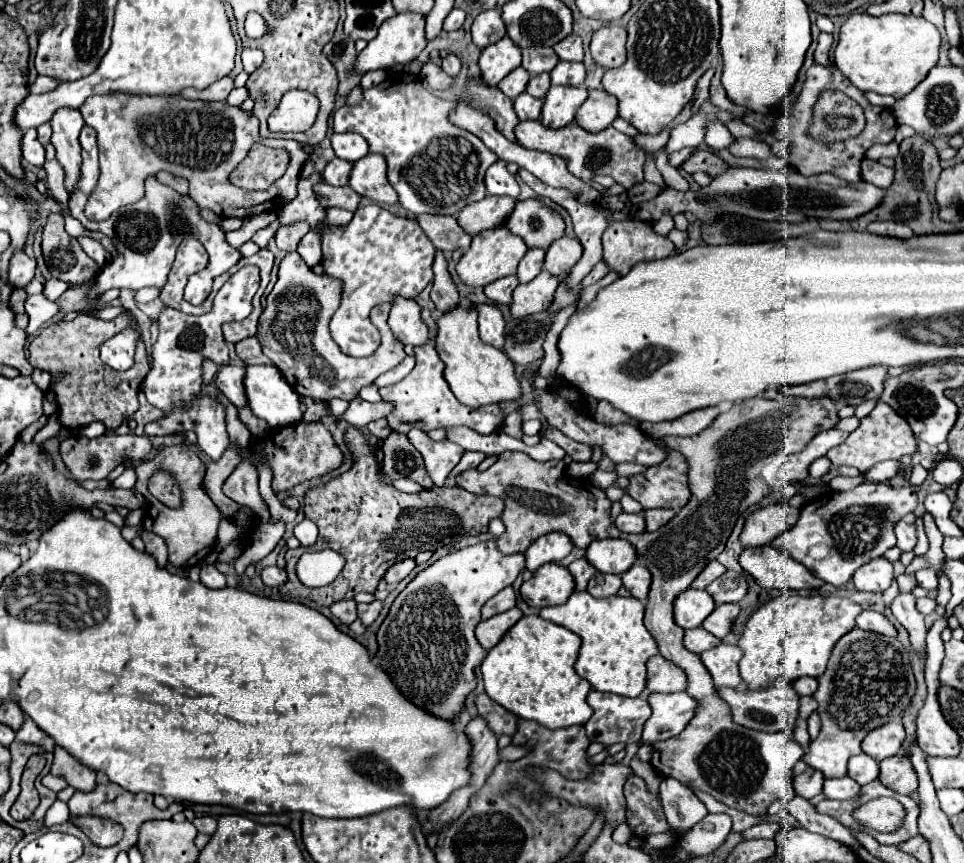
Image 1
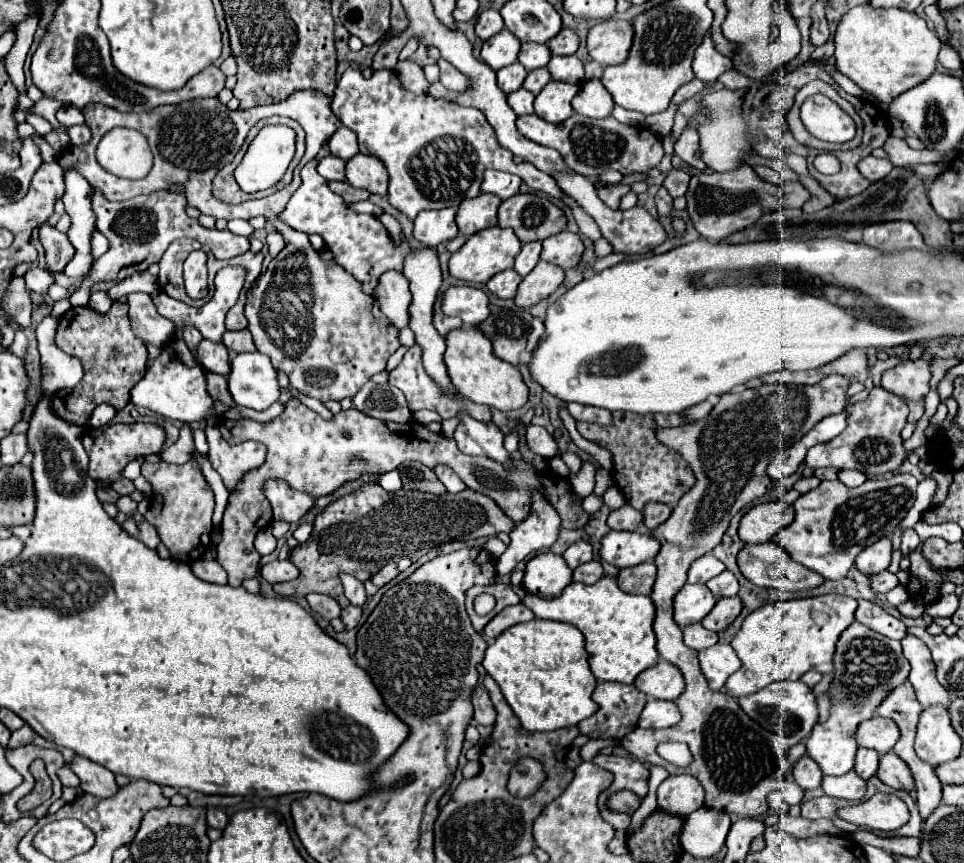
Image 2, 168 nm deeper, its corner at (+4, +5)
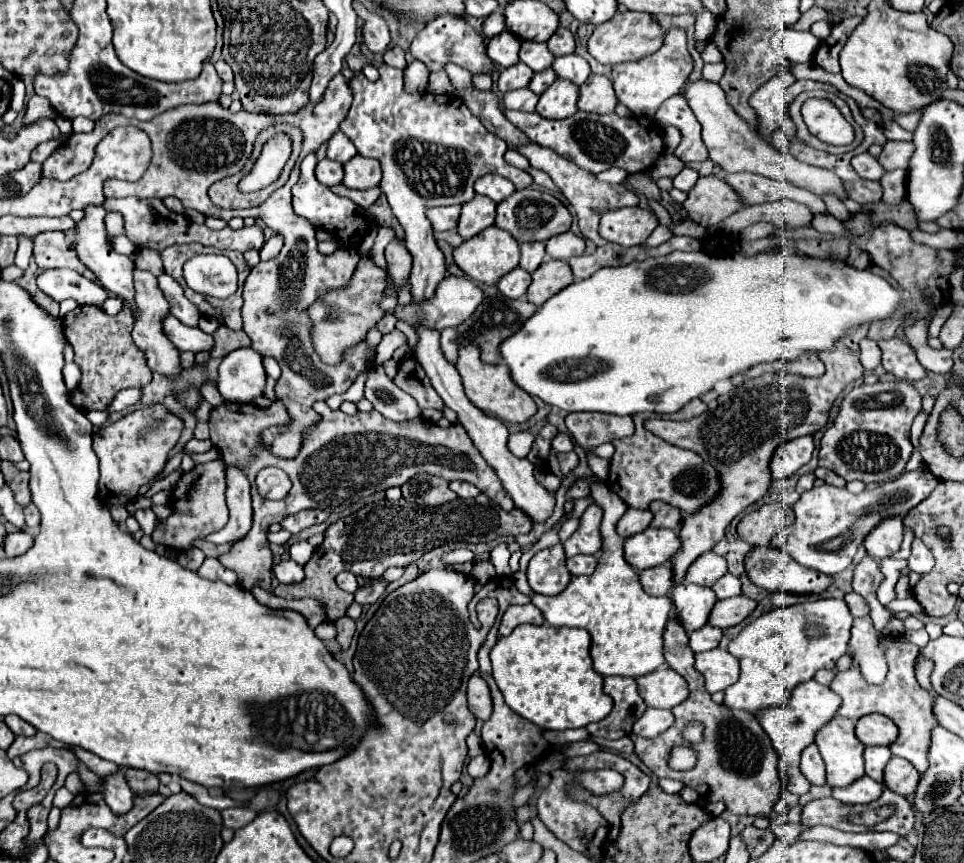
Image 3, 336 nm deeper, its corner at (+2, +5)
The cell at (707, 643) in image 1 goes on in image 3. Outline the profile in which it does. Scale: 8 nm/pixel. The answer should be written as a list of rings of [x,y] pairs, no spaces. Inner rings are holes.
[[[704,625],[702,629],[690,633],[690,647],[694,653],[702,653],[706,649],[718,647],[720,639],[722,639],[722,629],[712,627],[712,625]]]

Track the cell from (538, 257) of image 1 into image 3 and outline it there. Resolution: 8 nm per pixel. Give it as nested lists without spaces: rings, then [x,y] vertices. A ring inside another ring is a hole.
[[[522,243],[520,245],[520,267],[532,273],[538,265],[542,265],[546,257],[544,243]]]

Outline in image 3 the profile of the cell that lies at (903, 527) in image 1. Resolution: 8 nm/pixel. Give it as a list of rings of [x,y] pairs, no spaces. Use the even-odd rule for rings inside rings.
[[[914,539],[914,543],[912,543],[912,555],[908,559],[908,567],[920,575],[930,573],[934,567],[932,551],[920,539]]]

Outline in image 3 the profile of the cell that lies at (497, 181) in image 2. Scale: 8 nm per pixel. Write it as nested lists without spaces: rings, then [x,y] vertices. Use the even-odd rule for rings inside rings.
[[[488,173],[482,179],[478,179],[478,183],[474,183],[474,191],[478,195],[490,197],[494,203],[500,203],[506,197],[510,197],[516,191],[516,187],[506,177],[500,177],[498,173]]]

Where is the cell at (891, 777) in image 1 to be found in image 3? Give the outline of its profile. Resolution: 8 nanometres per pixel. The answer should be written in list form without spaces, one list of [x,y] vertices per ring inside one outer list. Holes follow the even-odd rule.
[[[892,757],[884,769],[884,785],[898,795],[912,795],[918,787],[920,773],[902,757]]]

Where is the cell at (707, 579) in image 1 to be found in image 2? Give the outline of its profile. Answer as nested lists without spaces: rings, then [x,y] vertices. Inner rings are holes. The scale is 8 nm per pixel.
[[[712,553],[702,555],[700,559],[696,559],[690,569],[688,569],[688,583],[706,583],[712,577],[720,575],[724,571],[724,563],[720,559],[716,559]]]

